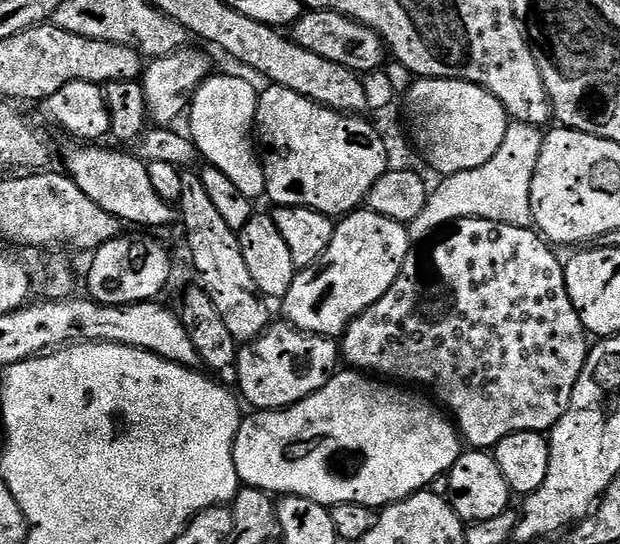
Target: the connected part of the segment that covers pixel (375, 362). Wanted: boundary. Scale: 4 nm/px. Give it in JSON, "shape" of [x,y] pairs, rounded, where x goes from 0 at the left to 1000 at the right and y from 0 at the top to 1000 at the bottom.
{"shape":[[[760,397],[721,414],[708,432],[673,456],[677,456],[673,463],[671,458],[660,461],[635,526],[629,526],[629,533],[623,533],[611,555],[592,566],[576,588],[561,597],[552,619],[553,667],[563,678],[579,680],[587,688],[608,684],[613,691],[634,691],[635,697],[653,699],[658,706],[679,706],[681,711],[692,713],[724,750],[721,756],[734,778],[737,794],[742,796],[744,811],[756,825],[798,825],[800,816],[810,813],[810,805],[837,794],[889,796],[900,768],[913,761],[919,732],[926,732],[926,710],[932,710],[932,695],[948,664],[952,618],[932,585],[932,570],[926,570],[919,555],[919,540],[913,533],[910,485],[889,463],[892,458],[885,443],[858,419],[823,415],[808,404]]]}

